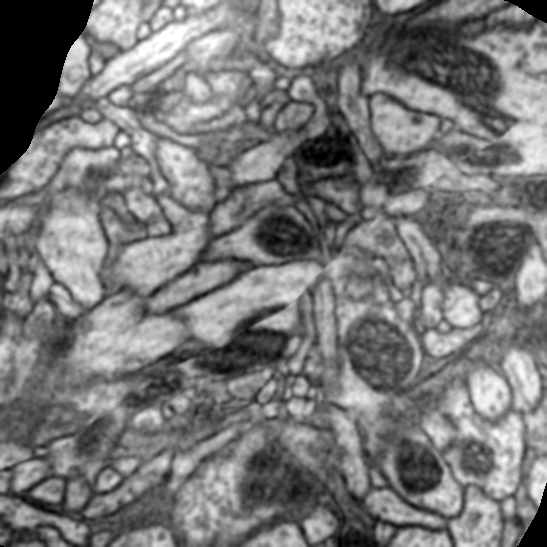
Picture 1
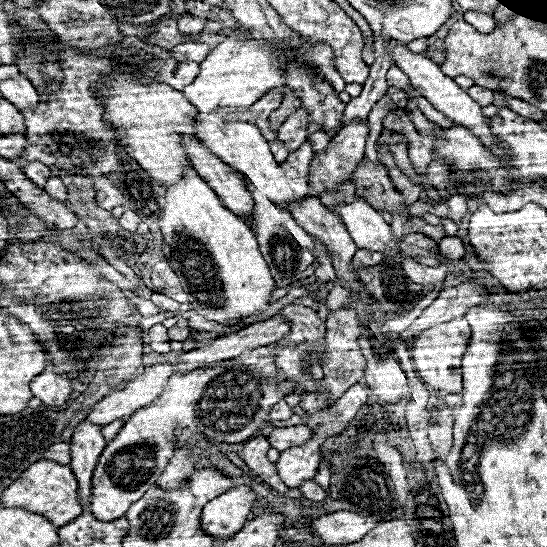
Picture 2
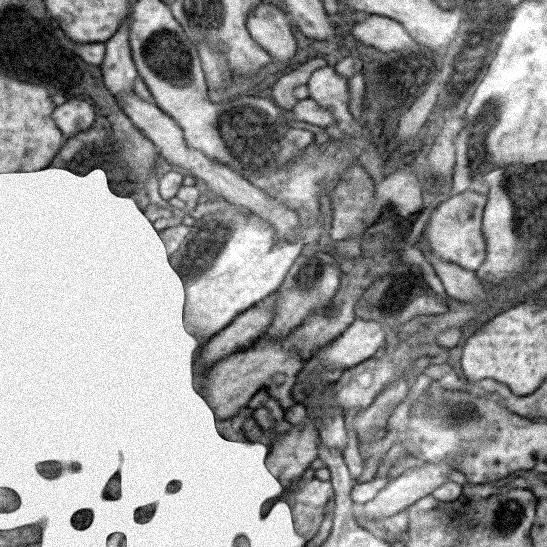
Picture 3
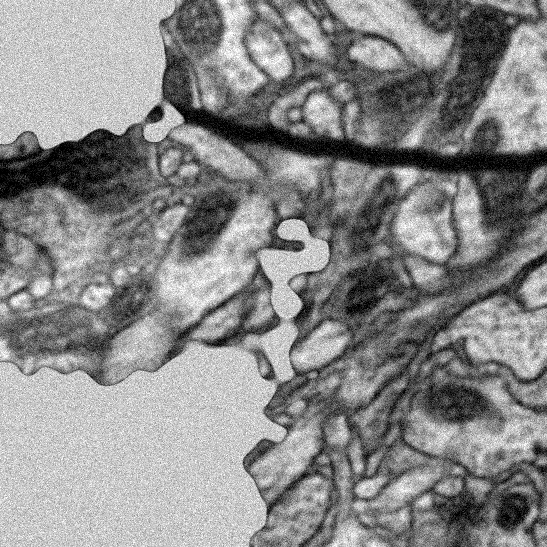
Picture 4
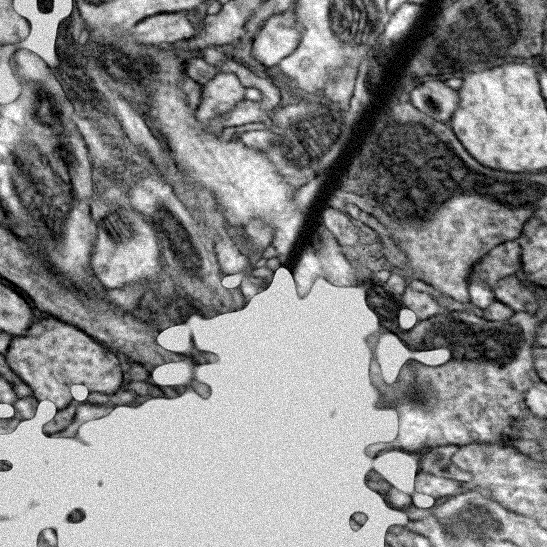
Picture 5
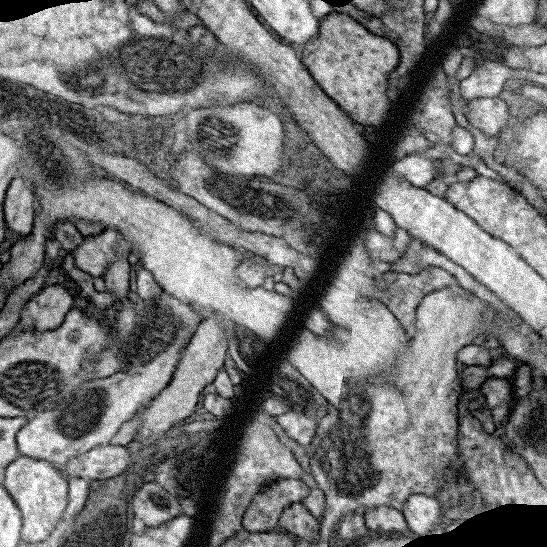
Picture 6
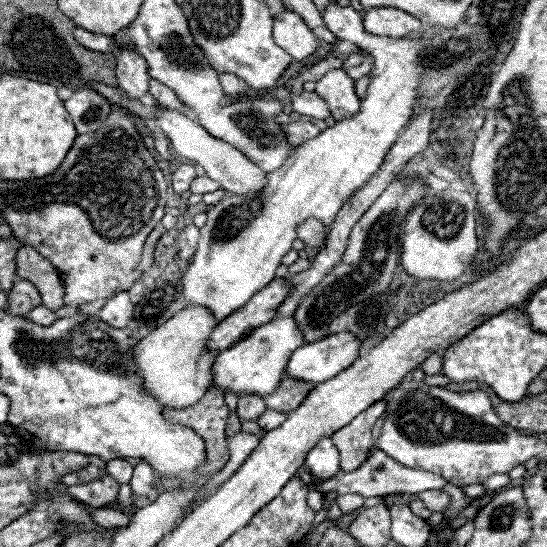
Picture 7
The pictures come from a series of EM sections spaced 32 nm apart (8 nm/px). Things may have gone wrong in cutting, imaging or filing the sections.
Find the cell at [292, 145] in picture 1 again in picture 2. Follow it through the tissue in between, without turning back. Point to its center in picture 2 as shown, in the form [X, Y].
[371, 232]

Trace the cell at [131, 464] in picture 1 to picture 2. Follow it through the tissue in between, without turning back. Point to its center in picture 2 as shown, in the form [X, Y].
[55, 188]

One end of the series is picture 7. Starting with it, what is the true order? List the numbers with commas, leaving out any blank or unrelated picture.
7, 6, 5, 4, 3, 2, 1

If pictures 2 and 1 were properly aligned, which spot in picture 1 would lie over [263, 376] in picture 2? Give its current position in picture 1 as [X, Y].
[365, 316]

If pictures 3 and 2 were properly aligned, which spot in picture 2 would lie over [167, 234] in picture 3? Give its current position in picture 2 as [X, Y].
[165, 289]

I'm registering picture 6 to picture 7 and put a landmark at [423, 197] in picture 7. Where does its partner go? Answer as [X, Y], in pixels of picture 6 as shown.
[196, 159]

